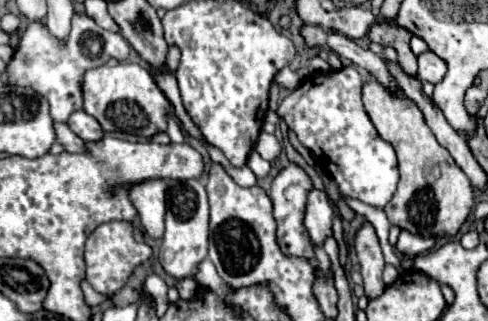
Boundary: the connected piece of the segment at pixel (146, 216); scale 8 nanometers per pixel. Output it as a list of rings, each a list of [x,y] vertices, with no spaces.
[[[148,180],[130,190],[130,200],[138,210],[142,228],[150,238],[162,238],[166,214],[166,182]]]

